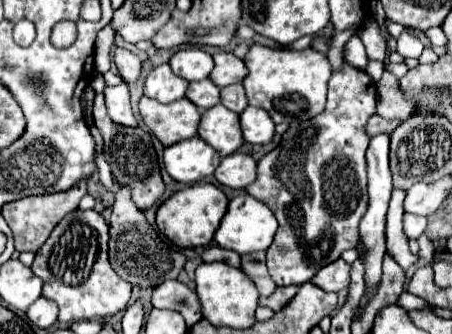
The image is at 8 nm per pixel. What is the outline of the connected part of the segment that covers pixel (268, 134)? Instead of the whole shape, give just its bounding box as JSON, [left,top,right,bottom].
[239,106,275,144]

